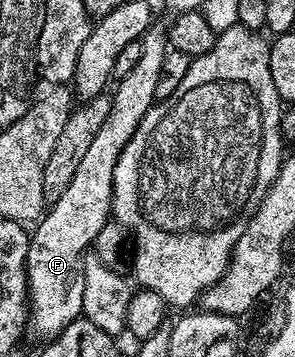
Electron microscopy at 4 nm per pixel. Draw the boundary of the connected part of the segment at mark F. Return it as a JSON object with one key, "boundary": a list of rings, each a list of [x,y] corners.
{"boundary":[[[151,27],[142,34],[142,54],[136,67],[132,67],[128,75],[117,78],[113,86],[114,93],[110,97],[108,119],[104,119],[104,127],[100,127],[96,140],[88,147],[72,183],[68,183],[64,195],[53,201],[30,233],[30,246],[26,256],[28,309],[32,314],[32,333],[34,329],[36,336],[46,337],[42,339],[57,337],[65,325],[82,317],[84,254],[93,246],[100,229],[111,220],[114,168],[120,151],[124,149],[128,139],[132,139],[140,119],[144,119],[158,97],[164,55],[168,52],[168,37],[165,32],[157,33],[156,29]]]}

